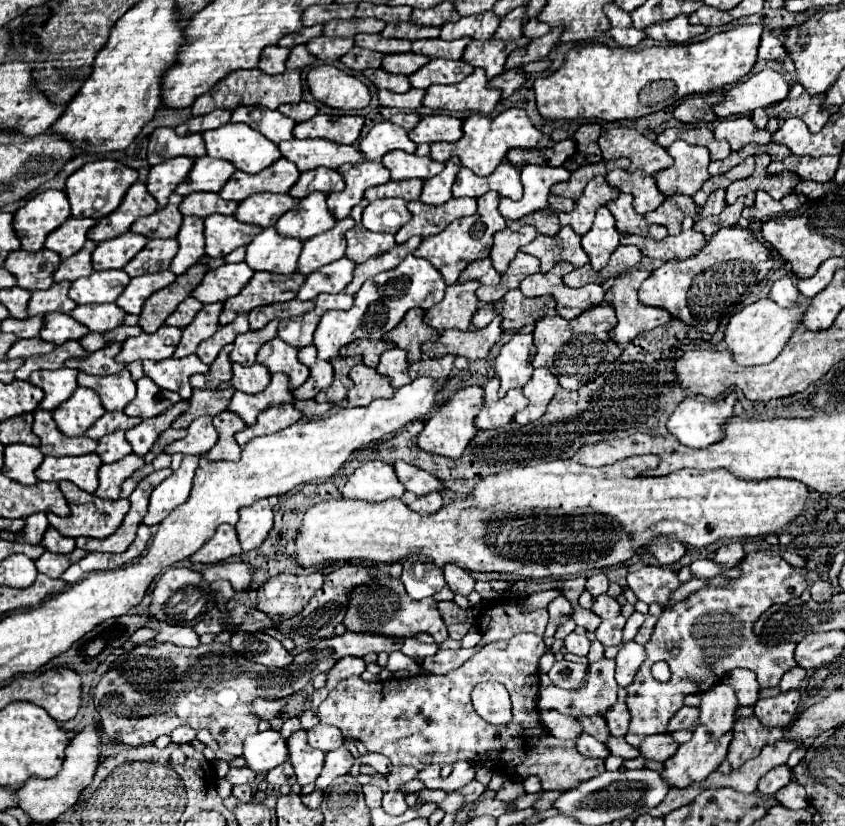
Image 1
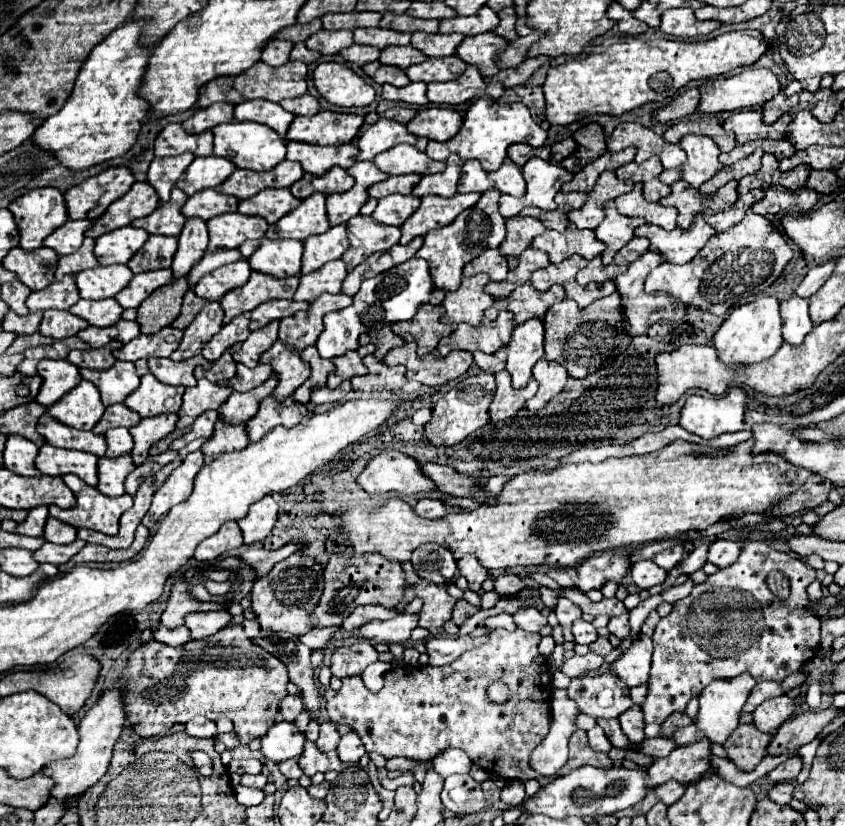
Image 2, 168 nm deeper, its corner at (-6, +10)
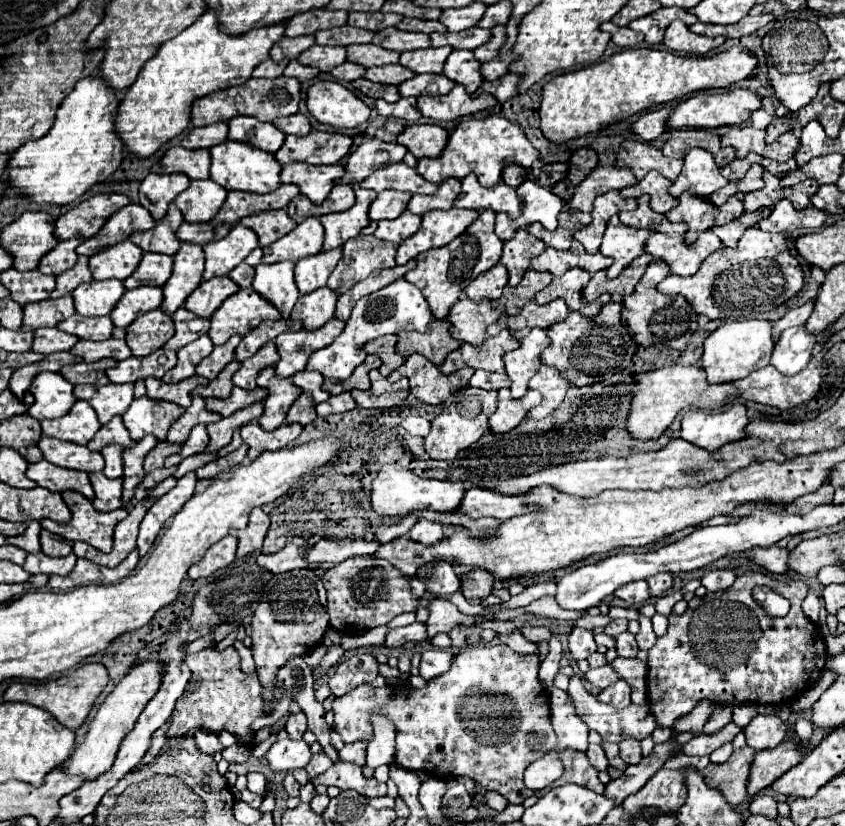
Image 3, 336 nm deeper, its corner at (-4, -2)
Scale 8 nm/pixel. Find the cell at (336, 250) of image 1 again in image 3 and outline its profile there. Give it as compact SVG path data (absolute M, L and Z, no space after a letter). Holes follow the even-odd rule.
M332 249L326 253L300 259L294 267L294 279L296 279L298 291L306 295L324 287L340 257L342 257L342 249Z

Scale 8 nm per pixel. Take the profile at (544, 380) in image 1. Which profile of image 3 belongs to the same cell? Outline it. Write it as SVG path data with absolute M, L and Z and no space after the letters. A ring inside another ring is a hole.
M542 365L538 373L530 379L530 389L536 389L542 393L542 403L534 409L530 409L530 419L544 419L550 415L562 401L570 387L570 381L566 381L558 369L552 369L548 365Z

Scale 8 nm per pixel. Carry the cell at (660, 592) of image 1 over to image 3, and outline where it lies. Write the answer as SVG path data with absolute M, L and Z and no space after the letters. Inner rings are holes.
M644 579L630 581L628 585L622 585L622 589L618 589L614 597L622 599L622 601L628 601L628 603L644 603L644 601L650 599L648 583Z

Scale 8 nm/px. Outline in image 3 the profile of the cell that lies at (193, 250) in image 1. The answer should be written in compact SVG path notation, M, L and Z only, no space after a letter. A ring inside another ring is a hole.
M182 243L180 251L174 255L172 275L162 287L164 303L162 309L172 315L176 309L184 305L188 295L202 283L204 271L204 251L200 245Z

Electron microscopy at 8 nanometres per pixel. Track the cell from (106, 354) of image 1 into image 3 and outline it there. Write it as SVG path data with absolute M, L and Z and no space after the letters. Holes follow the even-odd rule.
M100 359L96 363L76 363L76 365L64 365L60 373L70 381L72 385L88 383L88 385L108 385L110 379L106 377L106 369L116 365L112 359Z

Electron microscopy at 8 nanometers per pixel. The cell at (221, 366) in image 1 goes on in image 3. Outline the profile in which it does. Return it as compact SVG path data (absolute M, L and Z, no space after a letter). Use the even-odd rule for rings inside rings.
M232 361L226 365L226 369L214 379L210 381L206 387L196 387L192 393L194 395L200 395L200 397L218 397L218 399L226 399L232 389L234 389L234 383L232 383L232 375L240 369L240 363L238 361Z

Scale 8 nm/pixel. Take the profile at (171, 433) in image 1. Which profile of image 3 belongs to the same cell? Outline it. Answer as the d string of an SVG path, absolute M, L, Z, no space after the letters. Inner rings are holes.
M166 441L158 443L158 445L146 455L146 459L144 459L144 471L150 473L150 471L162 467L162 465L164 465L164 459L166 459L168 455L172 455L172 453L180 453L180 445L172 445L172 443L166 443Z

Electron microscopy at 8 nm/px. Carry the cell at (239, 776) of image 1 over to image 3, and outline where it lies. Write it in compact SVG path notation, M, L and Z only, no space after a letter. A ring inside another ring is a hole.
M248 773L248 789L256 795L266 795L266 777L262 773Z

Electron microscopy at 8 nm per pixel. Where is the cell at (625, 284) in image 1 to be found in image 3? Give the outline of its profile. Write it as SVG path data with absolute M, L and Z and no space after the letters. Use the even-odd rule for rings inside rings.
M652 261L642 275L642 279L636 285L636 291L630 297L624 297L624 309L622 309L622 321L624 327L630 331L634 341L642 347L650 347L656 343L668 343L672 339L690 335L698 329L698 315L682 297L662 295L656 285L670 273L666 261Z

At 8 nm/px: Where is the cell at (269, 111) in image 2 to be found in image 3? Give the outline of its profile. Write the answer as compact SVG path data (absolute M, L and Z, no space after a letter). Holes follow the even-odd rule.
M234 117L228 121L228 139L230 141L240 141L240 143L248 143L252 147L258 149L266 149L268 153L276 153L286 135L280 133L278 129L274 129L272 123L260 123L258 119L252 117Z

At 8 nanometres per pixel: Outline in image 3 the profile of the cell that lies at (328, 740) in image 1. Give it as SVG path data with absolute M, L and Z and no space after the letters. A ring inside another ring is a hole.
M326 753L314 755L312 761L310 761L308 767L306 767L306 771L308 771L308 781L312 781L312 777L318 777L320 773L324 773L324 771L330 769L330 767L332 767L332 761L330 761L330 757L328 757Z

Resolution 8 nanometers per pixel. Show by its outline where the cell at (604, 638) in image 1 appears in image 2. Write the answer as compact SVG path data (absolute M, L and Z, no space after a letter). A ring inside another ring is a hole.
M628 613L612 617L608 623L608 631L620 639L626 639L630 635L630 627L628 627Z

